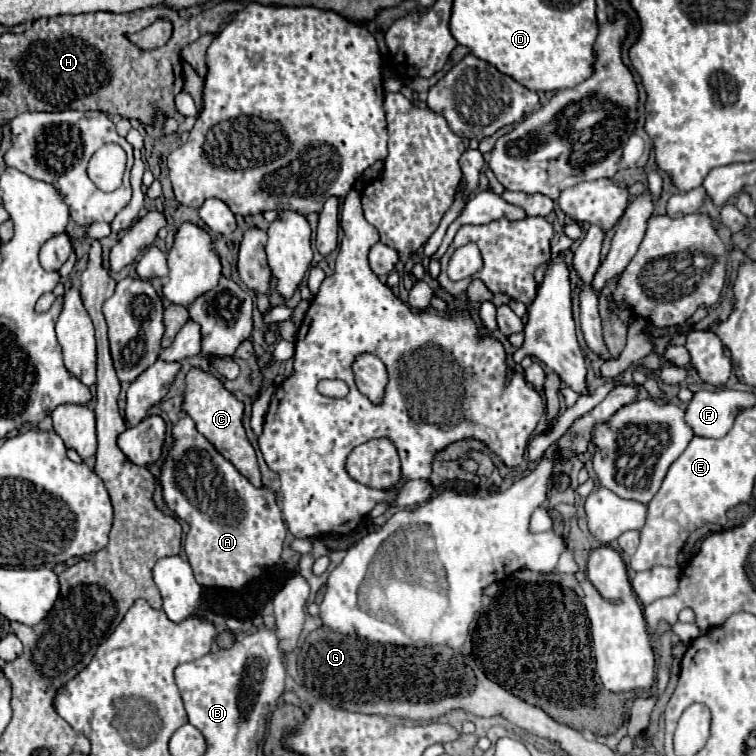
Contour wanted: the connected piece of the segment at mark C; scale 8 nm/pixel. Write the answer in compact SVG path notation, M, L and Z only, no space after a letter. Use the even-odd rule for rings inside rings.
M202 369L188 371L182 411L194 419L196 429L216 447L216 451L224 459L228 459L254 487L262 487L260 471L258 471L258 463L256 463L256 453L254 453L254 447L248 443L244 427L242 427L244 405L212 373L206 373Z

